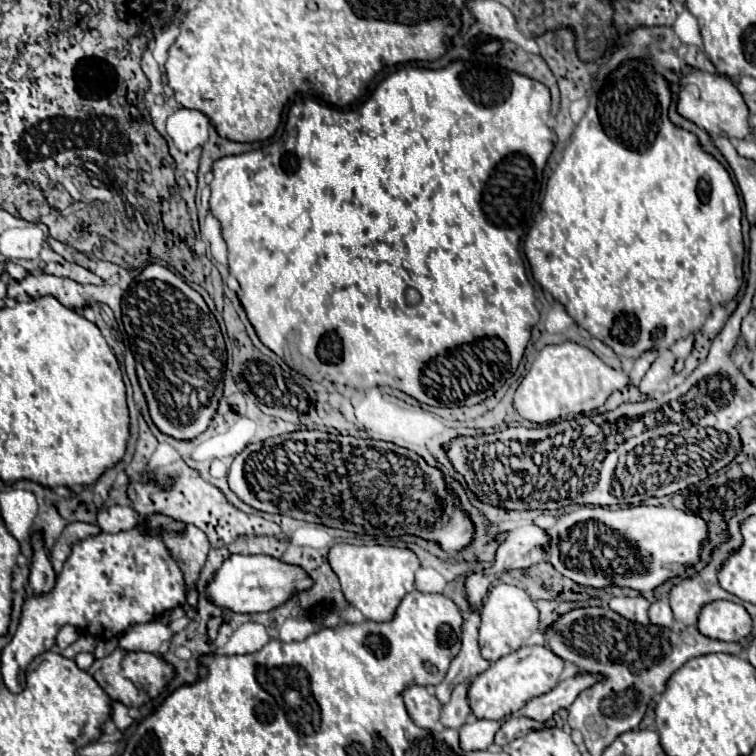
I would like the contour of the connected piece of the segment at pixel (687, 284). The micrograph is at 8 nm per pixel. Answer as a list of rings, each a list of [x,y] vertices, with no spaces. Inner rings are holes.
[[[630,59],[626,65],[620,65],[616,71],[604,77],[598,93],[588,97],[588,109],[580,119],[580,123],[576,125],[570,137],[570,143],[564,149],[562,161],[558,163],[556,171],[548,179],[542,211],[539,211],[526,235],[523,249],[524,255],[530,261],[534,279],[540,281],[540,285],[546,291],[550,291],[552,297],[558,299],[582,327],[586,327],[594,337],[610,345],[618,355],[624,355],[630,359],[638,357],[646,349],[662,351],[670,347],[674,341],[686,337],[690,331],[696,329],[696,319],[700,319],[700,325],[702,325],[704,295],[706,295],[706,317],[716,305],[716,301],[728,303],[730,299],[734,299],[734,295],[742,285],[742,263],[744,263],[744,243],[742,243],[742,231],[740,231],[742,207],[740,207],[740,197],[736,193],[730,173],[714,155],[702,149],[694,133],[670,121],[668,117],[668,107],[672,103],[670,81],[658,75],[654,67],[640,65],[640,63],[642,59]]]

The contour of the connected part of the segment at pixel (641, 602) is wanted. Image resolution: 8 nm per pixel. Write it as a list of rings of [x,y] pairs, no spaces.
[[[638,595],[638,597],[612,597],[610,599],[610,609],[620,613],[622,617],[628,617],[630,621],[636,621],[642,625],[650,623],[648,621],[648,607],[650,607],[650,601],[642,595]]]

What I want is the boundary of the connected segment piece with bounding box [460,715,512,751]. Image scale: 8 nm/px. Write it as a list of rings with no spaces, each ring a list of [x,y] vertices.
[[[512,715],[504,717],[502,721],[486,721],[486,719],[476,719],[466,723],[460,729],[460,747],[464,751],[476,751],[476,749],[488,749],[494,743],[494,735],[498,733],[498,729],[502,727],[502,723],[506,719],[510,719]]]

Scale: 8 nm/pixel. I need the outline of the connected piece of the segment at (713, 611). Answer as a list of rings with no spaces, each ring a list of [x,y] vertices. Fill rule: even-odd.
[[[712,601],[700,609],[698,629],[706,637],[720,641],[738,641],[752,631],[752,617],[748,611],[732,601]]]

